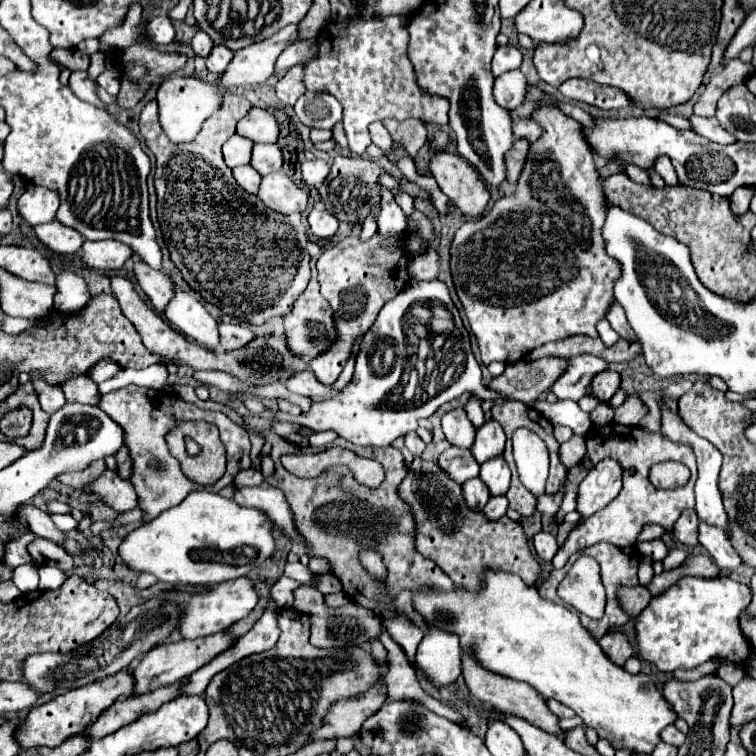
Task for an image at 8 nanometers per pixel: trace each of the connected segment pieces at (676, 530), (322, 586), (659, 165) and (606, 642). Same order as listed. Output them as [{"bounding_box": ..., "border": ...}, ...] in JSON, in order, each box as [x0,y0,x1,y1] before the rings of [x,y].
[{"bounding_box":[673,509,699,547],"border":[[[693,509],[683,511],[679,521],[675,521],[675,525],[673,525],[673,537],[687,547],[699,545],[699,541],[697,541],[697,523],[699,523],[699,519],[697,519],[697,513]]]},{"bounding_box":[317,573,341,593],"border":[[[319,573],[317,575],[319,577],[319,591],[321,593],[337,593],[337,591],[341,591],[341,585],[339,585],[339,581],[333,577],[333,575],[329,575],[329,573]]]},{"bounding_box":[655,157,679,185],"border":[[[659,157],[659,159],[655,161],[655,171],[663,177],[663,181],[665,181],[667,185],[679,185],[677,173],[675,173],[671,161],[667,161],[667,157]]]},{"bounding_box":[599,631,633,665],"border":[[[611,631],[607,633],[605,637],[601,637],[599,641],[599,647],[603,649],[603,653],[615,663],[615,665],[623,665],[631,655],[633,655],[633,647],[629,645],[627,637],[619,631]]]}]

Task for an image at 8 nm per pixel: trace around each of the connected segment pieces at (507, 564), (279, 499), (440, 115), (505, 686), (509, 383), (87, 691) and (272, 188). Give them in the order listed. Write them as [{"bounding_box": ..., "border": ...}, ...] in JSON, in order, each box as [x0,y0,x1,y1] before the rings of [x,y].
[{"bounding_box":[399,457,543,589],"border":[[[419,457],[409,465],[407,479],[399,485],[399,497],[411,507],[415,519],[415,547],[417,551],[435,561],[455,585],[477,589],[483,569],[497,569],[519,575],[525,583],[535,585],[543,577],[539,563],[531,555],[523,527],[509,517],[487,521],[483,511],[467,509],[463,491],[457,481],[451,481],[437,461],[423,461]]]},{"bounding_box":[233,485,303,541],"border":[[[267,485],[237,487],[233,491],[233,501],[239,505],[245,505],[245,507],[255,507],[255,509],[265,511],[275,527],[285,529],[285,535],[289,535],[291,539],[303,541],[299,537],[299,533],[295,533],[295,523],[293,523],[289,503],[285,501],[285,497],[279,489],[267,487]]]},{"bounding_box":[303,15,449,155],"border":[[[363,15],[349,17],[345,21],[329,21],[323,33],[317,39],[319,53],[313,61],[307,61],[303,83],[307,91],[327,91],[343,108],[343,129],[349,144],[349,150],[353,154],[362,155],[371,144],[368,136],[368,125],[381,119],[421,119],[423,123],[435,123],[435,125],[447,125],[449,123],[449,101],[439,95],[423,93],[415,81],[413,65],[407,57],[407,45],[409,45],[409,33],[407,33],[407,21],[403,15],[391,15],[391,17],[371,17],[365,19]]]},{"bounding_box":[463,655,567,739],"border":[[[469,655],[463,657],[463,679],[471,691],[473,697],[477,697],[479,701],[485,701],[487,705],[493,705],[497,707],[499,711],[503,713],[509,713],[509,715],[517,715],[517,717],[523,717],[527,719],[529,723],[533,723],[535,727],[551,733],[551,735],[557,735],[561,739],[565,739],[567,731],[563,731],[559,727],[559,721],[557,717],[547,709],[545,705],[545,699],[539,697],[539,693],[535,693],[535,689],[531,689],[531,685],[527,683],[519,683],[519,681],[511,681],[507,677],[501,677],[497,673],[491,673],[487,669],[481,669]]]},{"bounding_box":[489,357,567,403],"border":[[[543,357],[533,363],[511,363],[507,365],[505,373],[493,377],[489,389],[499,391],[511,399],[521,403],[533,403],[541,393],[549,391],[555,379],[565,371],[567,359],[557,357]]]},{"bounding_box":[17,669,135,749],"border":[[[121,669],[119,673],[115,673],[111,677],[103,677],[99,681],[93,681],[93,683],[85,685],[85,687],[79,687],[75,691],[67,691],[63,695],[57,695],[55,699],[51,699],[51,701],[45,703],[45,719],[43,719],[43,713],[39,713],[35,709],[29,711],[27,721],[17,731],[17,741],[21,743],[23,749],[41,747],[41,745],[45,745],[45,747],[57,747],[65,739],[69,739],[69,737],[73,737],[77,733],[83,733],[119,697],[133,695],[131,693],[133,685],[135,685],[135,681],[131,677],[131,669]]]},{"bounding_box":[257,173,307,215],"border":[[[269,173],[263,177],[257,197],[271,209],[291,215],[301,213],[307,207],[307,193],[297,187],[285,173]]]}]

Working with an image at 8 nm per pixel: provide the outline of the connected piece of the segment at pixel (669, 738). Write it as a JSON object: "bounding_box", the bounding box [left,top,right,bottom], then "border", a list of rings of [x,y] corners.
{"bounding_box":[661,725,685,747],"border":[[[667,725],[667,727],[663,729],[663,733],[661,733],[661,739],[663,739],[665,743],[671,743],[671,745],[679,747],[679,745],[683,745],[685,735],[683,735],[675,725]]]}

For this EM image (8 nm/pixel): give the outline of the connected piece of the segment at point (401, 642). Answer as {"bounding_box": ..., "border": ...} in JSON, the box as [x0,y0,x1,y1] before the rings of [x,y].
{"bounding_box":[383,615,423,663],"border":[[[391,615],[383,617],[383,627],[391,635],[391,639],[405,651],[409,663],[415,663],[415,651],[419,641],[423,639],[423,629],[411,623],[405,615]]]}

